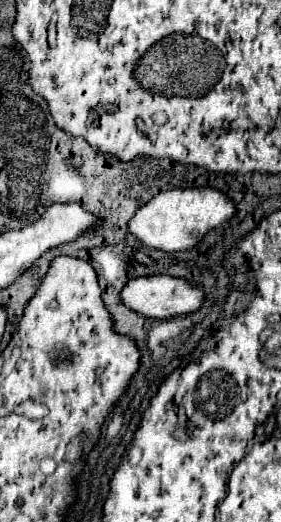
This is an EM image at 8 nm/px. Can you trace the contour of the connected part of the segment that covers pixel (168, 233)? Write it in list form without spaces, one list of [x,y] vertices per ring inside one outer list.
[[[202,187],[168,189],[168,191],[160,191],[148,203],[136,209],[132,219],[128,221],[128,231],[152,249],[184,251],[194,247],[206,231],[234,217],[234,213],[236,213],[234,203],[216,189],[208,189],[208,187],[206,189]]]

